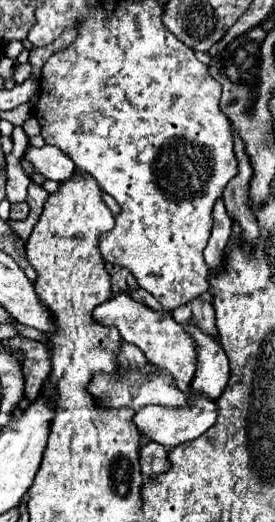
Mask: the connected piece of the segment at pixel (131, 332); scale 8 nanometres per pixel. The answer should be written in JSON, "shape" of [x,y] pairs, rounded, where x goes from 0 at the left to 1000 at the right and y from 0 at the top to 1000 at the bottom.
{"shape":[[[425,563],[389,579],[360,582],[338,594],[338,609],[360,621],[425,625],[455,655],[505,663],[549,697],[571,697],[578,705],[600,705],[607,713],[622,713],[629,724],[644,728],[644,739],[665,751],[687,747],[687,736],[709,720],[709,701],[716,701],[716,663],[702,659],[702,651],[687,651],[687,636],[673,636],[658,621],[644,621],[615,602],[593,605],[556,590],[527,590],[527,582],[505,582],[469,563]]]}

